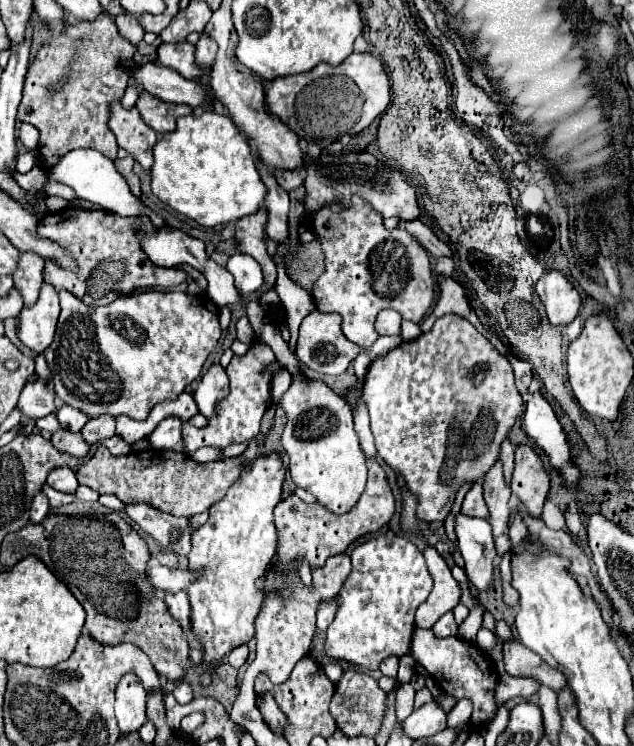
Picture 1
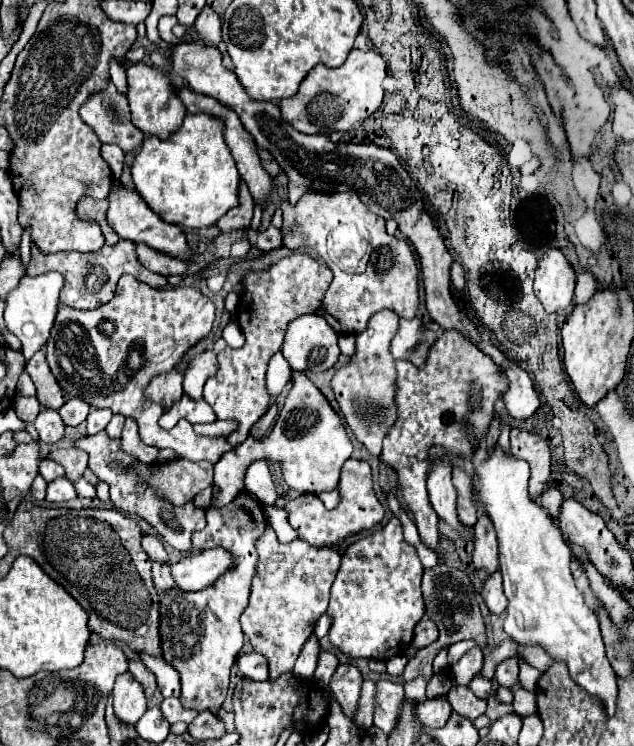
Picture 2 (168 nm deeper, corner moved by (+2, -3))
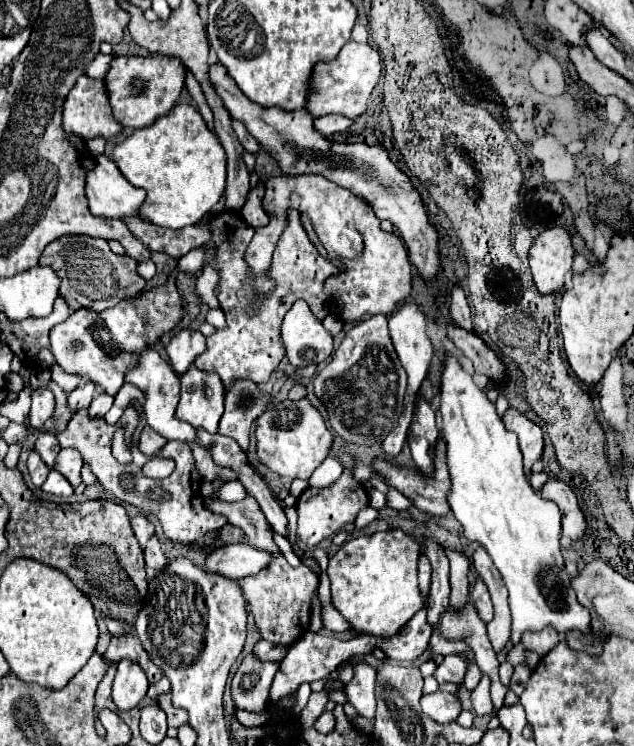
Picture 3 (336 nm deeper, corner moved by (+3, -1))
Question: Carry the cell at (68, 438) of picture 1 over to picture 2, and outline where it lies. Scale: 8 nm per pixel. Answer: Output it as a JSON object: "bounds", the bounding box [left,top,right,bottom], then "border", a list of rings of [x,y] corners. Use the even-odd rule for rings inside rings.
{"bounds":[34,408,64,444],"border":[[[42,408],[34,420],[34,426],[36,426],[42,442],[54,444],[54,442],[62,440],[62,436],[64,436],[64,422],[62,422],[58,410]]]}

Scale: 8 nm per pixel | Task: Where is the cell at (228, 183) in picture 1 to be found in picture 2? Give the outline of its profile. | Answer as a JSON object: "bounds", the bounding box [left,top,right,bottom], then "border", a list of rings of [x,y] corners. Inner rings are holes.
{"bounds":[130,114,238,228],"border":[[[186,114],[182,126],[166,140],[148,136],[130,164],[136,192],[166,222],[186,228],[208,228],[228,208],[236,206],[238,168],[224,144],[220,120],[204,114]]]}

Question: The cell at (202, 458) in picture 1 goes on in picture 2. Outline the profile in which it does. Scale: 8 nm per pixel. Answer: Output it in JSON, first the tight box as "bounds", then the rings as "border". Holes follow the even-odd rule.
{"bounds":[214,372,352,506],"border":[[[292,372],[292,380],[294,386],[278,412],[270,434],[262,439],[249,436],[243,444],[224,454],[218,464],[214,464],[214,486],[220,490],[216,506],[230,504],[244,490],[248,466],[260,459],[278,462],[286,484],[300,494],[320,494],[338,486],[340,468],[352,454],[352,442],[344,430],[342,418],[302,372]]]}

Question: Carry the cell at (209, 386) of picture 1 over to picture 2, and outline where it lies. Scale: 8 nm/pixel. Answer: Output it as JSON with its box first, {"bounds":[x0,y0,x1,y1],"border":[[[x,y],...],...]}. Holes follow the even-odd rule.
{"bounds":[184,350,218,398],"border":[[[204,350],[202,354],[194,356],[184,372],[184,392],[192,398],[202,398],[202,388],[204,388],[204,380],[208,376],[212,376],[212,372],[216,372],[218,368],[218,360],[214,350]]]}

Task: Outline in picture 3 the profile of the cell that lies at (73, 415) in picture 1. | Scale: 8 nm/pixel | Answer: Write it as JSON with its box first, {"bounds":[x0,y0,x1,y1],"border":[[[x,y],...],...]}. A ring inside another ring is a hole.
{"bounds":[69,382,95,410],"border":[[[87,382],[83,388],[75,388],[71,394],[69,394],[69,406],[71,410],[81,410],[81,408],[89,408],[91,400],[93,400],[93,394],[95,394],[95,384],[93,382]]]}

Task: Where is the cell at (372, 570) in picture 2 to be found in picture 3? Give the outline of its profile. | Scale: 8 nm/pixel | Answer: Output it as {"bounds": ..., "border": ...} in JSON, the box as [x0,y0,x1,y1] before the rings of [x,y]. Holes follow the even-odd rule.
{"bounds":[327,528,423,638],"border":[[[401,528],[359,536],[343,544],[339,552],[329,558],[327,574],[331,580],[333,604],[341,612],[341,616],[351,624],[351,632],[377,638],[391,638],[413,618],[415,612],[423,608],[423,598],[417,584],[417,560],[419,560],[419,546],[415,538],[411,538],[411,534],[403,532]]]}

